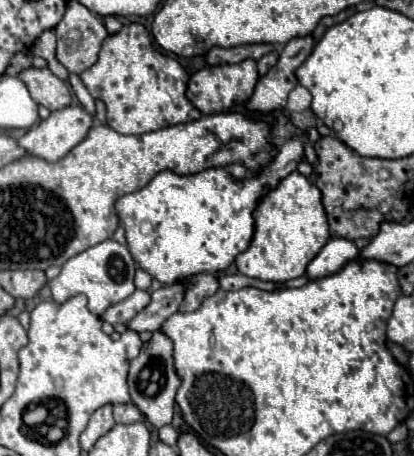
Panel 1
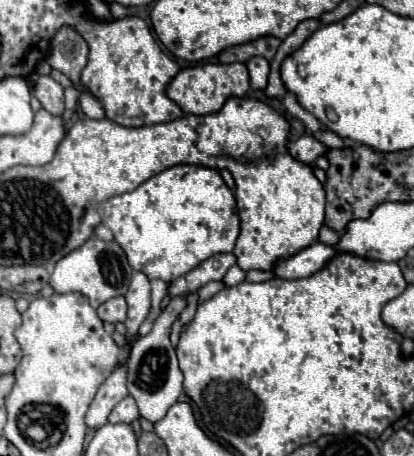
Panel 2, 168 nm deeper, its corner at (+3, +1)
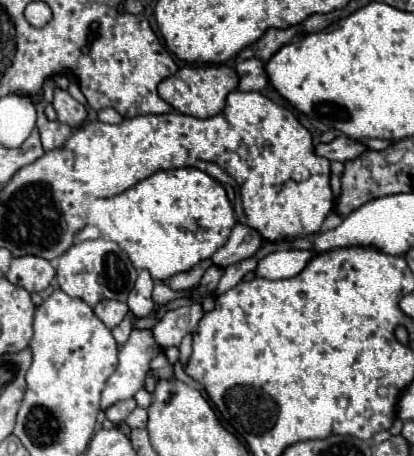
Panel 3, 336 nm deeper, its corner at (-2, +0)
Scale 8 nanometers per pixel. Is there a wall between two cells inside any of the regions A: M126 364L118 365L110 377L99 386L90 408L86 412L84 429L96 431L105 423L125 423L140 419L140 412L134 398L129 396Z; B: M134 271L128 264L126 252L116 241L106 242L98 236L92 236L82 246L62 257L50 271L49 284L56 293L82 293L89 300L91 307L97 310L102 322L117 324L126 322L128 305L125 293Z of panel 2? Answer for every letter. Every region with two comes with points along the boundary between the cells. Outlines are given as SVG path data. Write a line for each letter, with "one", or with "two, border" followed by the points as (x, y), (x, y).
A: two, border (128, 396), (125, 396), (111, 410), (107, 417), (108, 421)
B: two, border (124, 296), (113, 296), (103, 302), (97, 309)

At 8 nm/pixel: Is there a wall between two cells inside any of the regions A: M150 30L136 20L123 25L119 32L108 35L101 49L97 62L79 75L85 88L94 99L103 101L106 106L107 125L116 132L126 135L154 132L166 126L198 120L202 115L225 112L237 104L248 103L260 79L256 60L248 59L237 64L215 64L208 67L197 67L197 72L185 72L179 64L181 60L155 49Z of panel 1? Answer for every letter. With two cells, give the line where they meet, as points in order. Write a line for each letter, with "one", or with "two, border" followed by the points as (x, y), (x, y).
A: two, border (191, 72), (186, 82), (184, 95), (201, 115)

